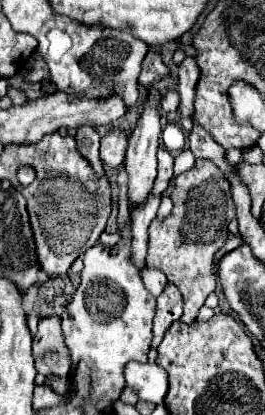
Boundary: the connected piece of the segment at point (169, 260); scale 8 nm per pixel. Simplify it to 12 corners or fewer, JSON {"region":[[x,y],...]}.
{"region":[[209,159],[177,177],[149,225],[145,265],[183,295],[183,323],[215,289],[235,219]]}

